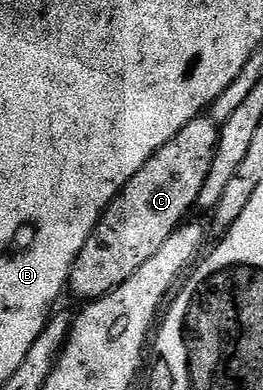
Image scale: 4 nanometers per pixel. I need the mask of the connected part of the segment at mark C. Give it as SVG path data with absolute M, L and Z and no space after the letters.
M209 115L197 116L195 120L188 122L188 126L184 126L184 130L180 130L180 134L176 134L176 138L172 138L172 142L160 146L160 150L156 150L156 154L152 154L152 158L144 162L144 166L126 184L123 192L125 199L114 201L106 208L106 213L92 230L88 242L84 242L84 250L80 250L70 271L69 295L79 296L82 302L91 302L108 295L128 282L128 278L132 278L132 274L136 274L136 270L140 270L140 266L144 266L144 262L148 262L148 258L152 258L152 254L156 254L156 250L160 250L160 246L168 242L173 232L189 217L186 215L189 214L190 207L193 209L198 201L200 186L204 186L204 178L208 176L212 158L216 154L218 129L219 125Z

